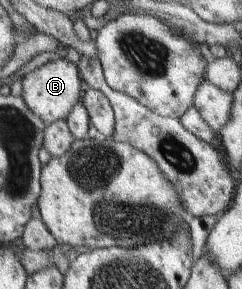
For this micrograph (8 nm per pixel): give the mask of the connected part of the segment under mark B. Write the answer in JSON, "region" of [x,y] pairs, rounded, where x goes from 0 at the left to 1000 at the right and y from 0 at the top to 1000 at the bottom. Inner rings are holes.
{"region":[[[260,197],[91,260],[91,336],[103,360],[194,429],[244,415],[277,419],[302,370],[326,346],[343,346],[355,308],[322,225],[310,228]]]}

